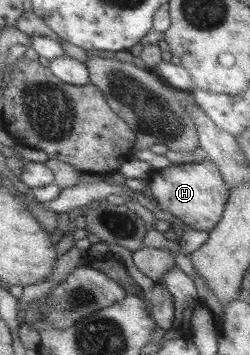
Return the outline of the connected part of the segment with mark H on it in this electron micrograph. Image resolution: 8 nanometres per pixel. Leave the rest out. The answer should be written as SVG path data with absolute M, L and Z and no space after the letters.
M210 159L154 170L147 180L148 196L158 209L170 212L190 229L210 230L220 218L229 192L218 167Z

